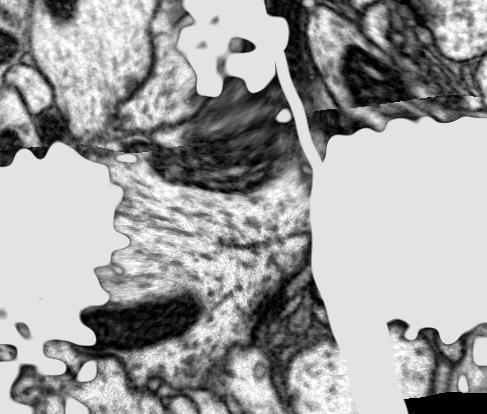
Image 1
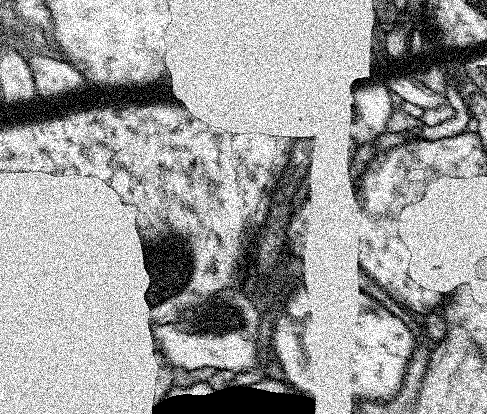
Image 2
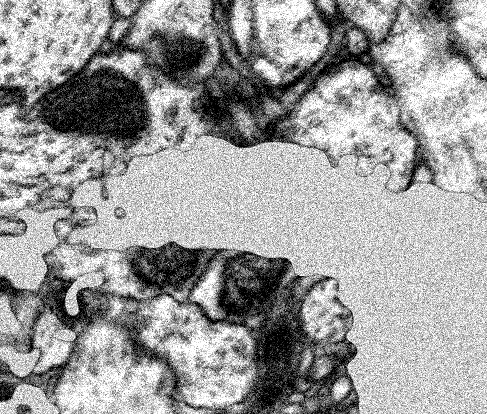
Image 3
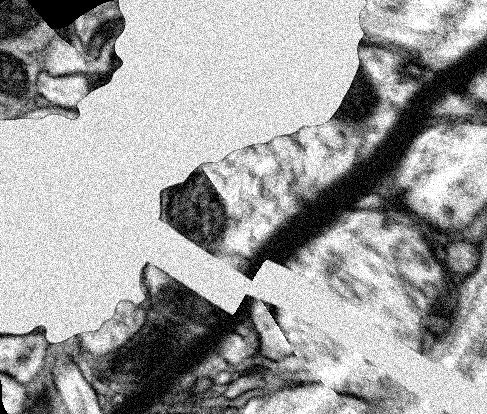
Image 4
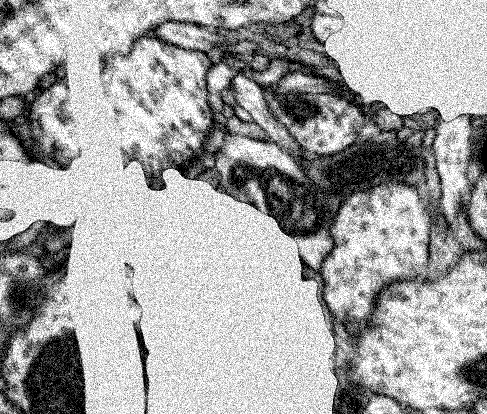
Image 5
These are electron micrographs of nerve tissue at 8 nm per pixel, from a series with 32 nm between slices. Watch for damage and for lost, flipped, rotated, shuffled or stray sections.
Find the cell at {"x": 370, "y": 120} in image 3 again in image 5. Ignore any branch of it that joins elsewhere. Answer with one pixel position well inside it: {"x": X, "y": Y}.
{"x": 148, "y": 110}

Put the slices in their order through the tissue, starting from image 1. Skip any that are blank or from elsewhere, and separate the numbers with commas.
1, 4, 5, 3, 2

